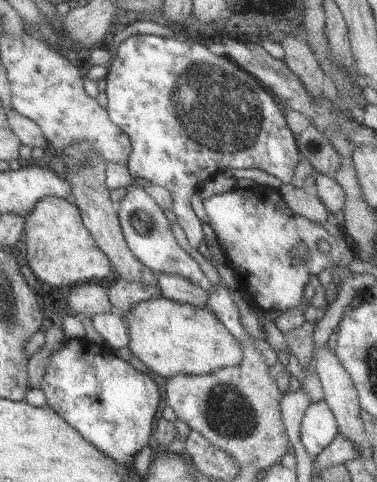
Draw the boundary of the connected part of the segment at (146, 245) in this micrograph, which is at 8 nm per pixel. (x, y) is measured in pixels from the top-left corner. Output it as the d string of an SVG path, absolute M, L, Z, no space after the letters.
M135 180L125 187L125 191L126 195L121 198L121 203L117 207L116 213L119 217L125 241L133 255L149 269L161 273L181 275L193 285L199 286L209 293L213 283L209 281L199 263L191 254L179 246L175 235L173 235L171 223L164 215L163 209L148 195L149 193L145 191L144 187L135 183Z

